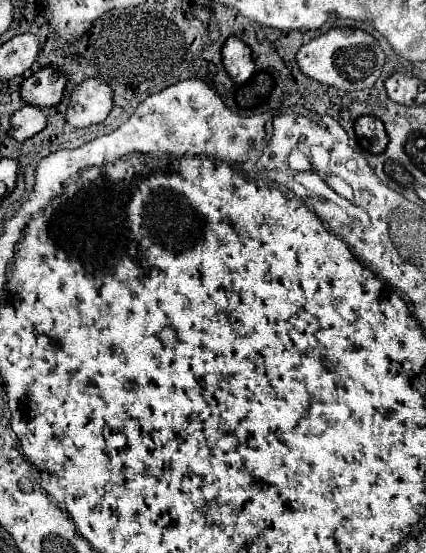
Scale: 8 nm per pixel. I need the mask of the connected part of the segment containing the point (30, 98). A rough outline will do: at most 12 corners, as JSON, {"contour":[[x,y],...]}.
{"contour":[[40,69],[20,85],[34,107],[58,105],[66,75]]}

